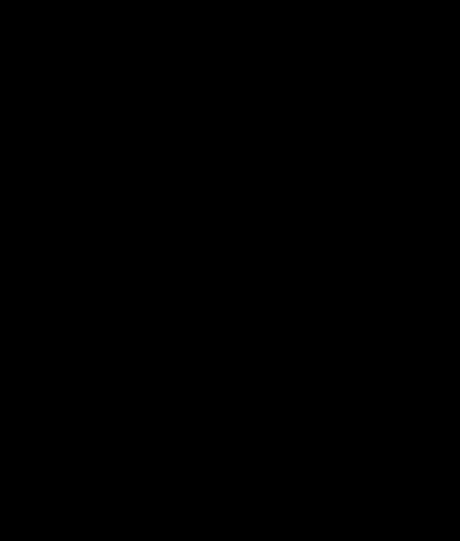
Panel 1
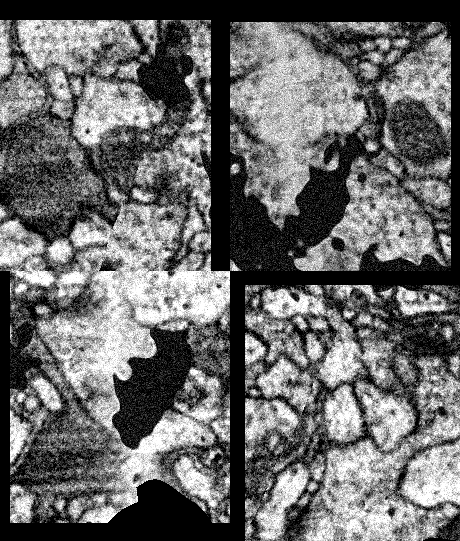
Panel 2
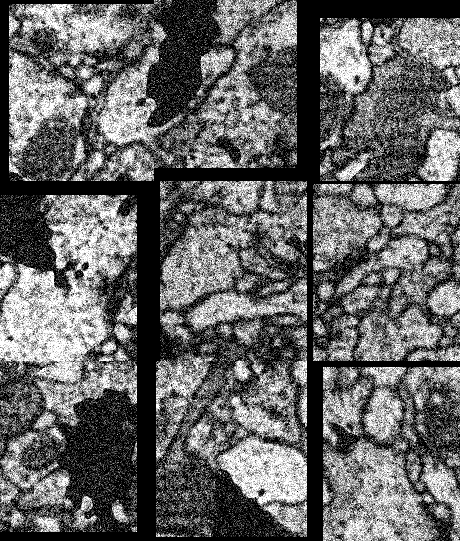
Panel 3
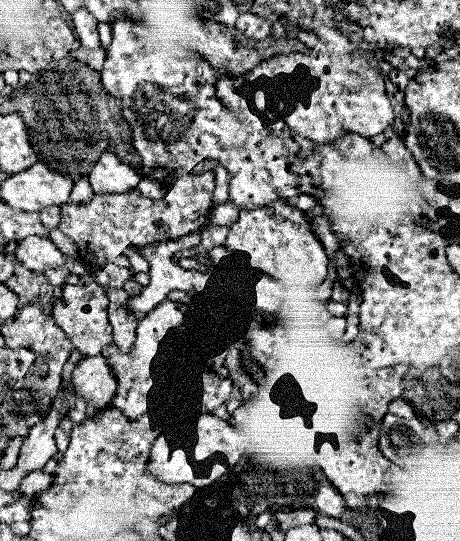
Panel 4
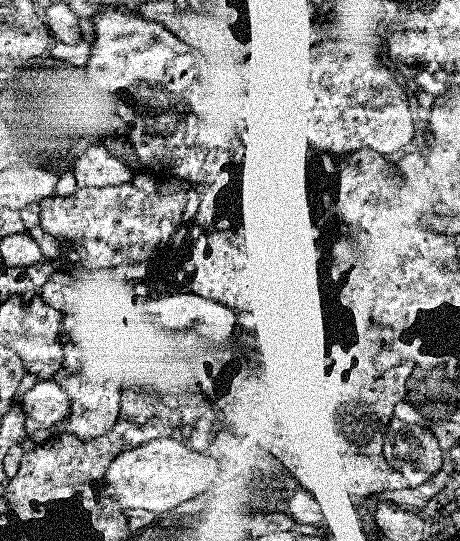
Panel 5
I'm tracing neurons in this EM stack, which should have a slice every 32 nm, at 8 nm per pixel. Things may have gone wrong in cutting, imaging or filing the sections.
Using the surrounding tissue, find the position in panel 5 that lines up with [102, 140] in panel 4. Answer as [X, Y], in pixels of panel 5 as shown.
[88, 138]

